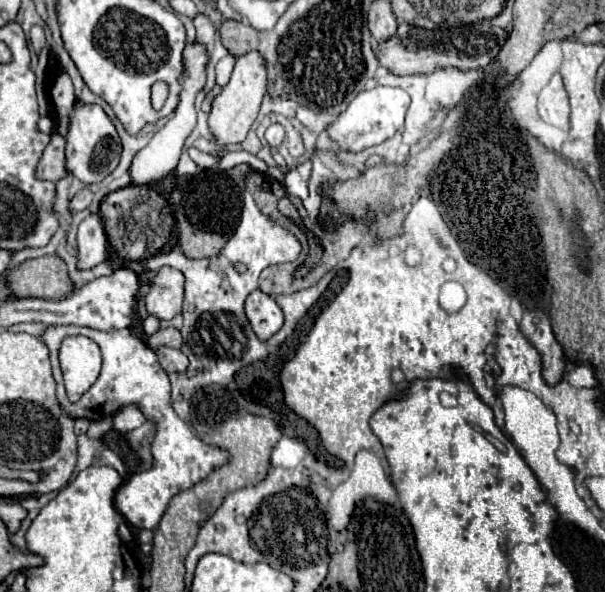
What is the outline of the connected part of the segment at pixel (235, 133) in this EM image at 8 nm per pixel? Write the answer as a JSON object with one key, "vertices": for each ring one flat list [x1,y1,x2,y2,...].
{"vertices":[[249,52,245,56,239,56,235,62,235,68,231,72,231,80,223,86,221,94,213,98,211,112,209,112,209,132,213,134,213,142,217,148,223,146,237,146,245,140,251,124,255,122,259,114,261,100,265,96,265,64,263,58,257,52]]}

